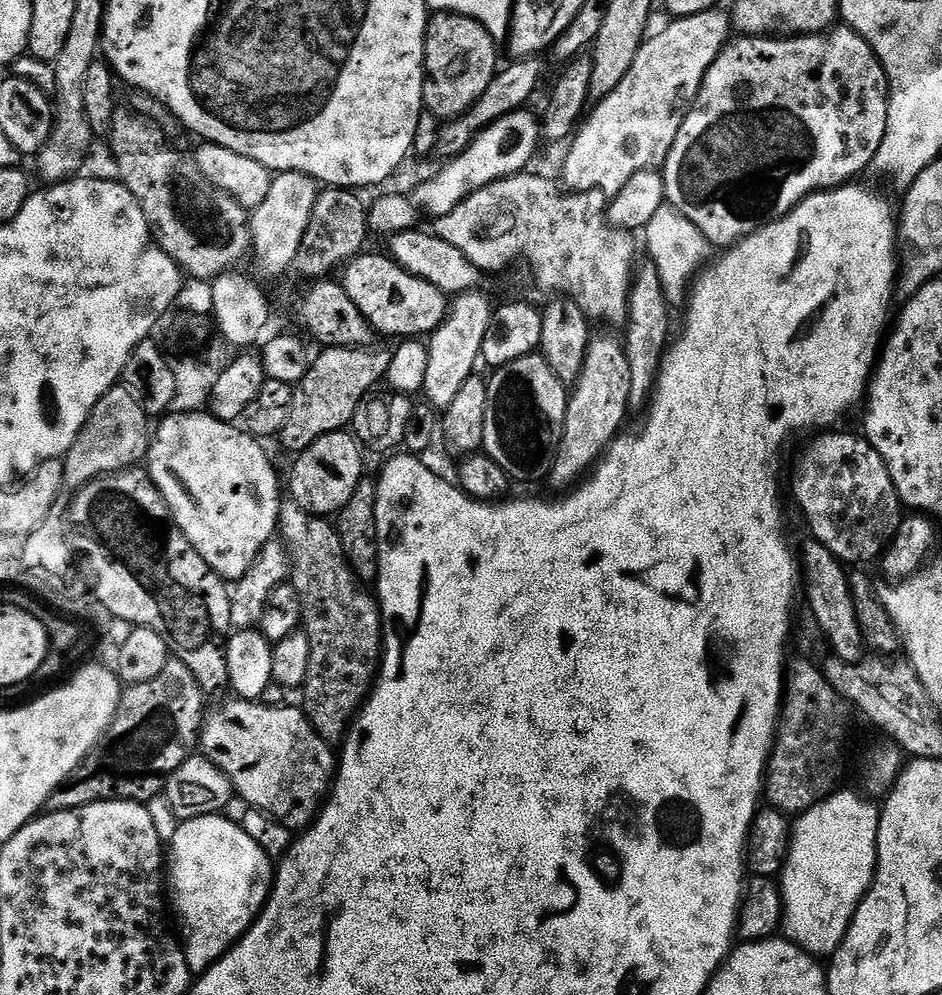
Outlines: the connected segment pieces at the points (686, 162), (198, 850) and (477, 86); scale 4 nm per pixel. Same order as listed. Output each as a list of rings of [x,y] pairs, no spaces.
[[[847,26],[833,27],[827,34],[792,34],[787,38],[740,36],[729,39],[698,85],[700,93],[696,96],[696,105],[693,106],[692,112],[685,114],[684,121],[679,121],[672,147],[668,151],[667,159],[663,161],[665,201],[671,204],[677,200],[675,211],[696,227],[701,237],[705,236],[712,244],[730,246],[738,240],[743,240],[749,233],[755,232],[761,221],[775,213],[772,212],[775,208],[778,210],[777,213],[783,214],[814,192],[839,187],[856,178],[864,167],[865,169],[869,167],[868,127],[871,126],[872,119],[876,116],[876,107],[879,109],[882,104],[881,97],[880,100],[876,97],[876,76],[872,73],[872,66],[874,67],[874,57],[867,42],[853,28]]]
[[[224,814],[193,816],[191,820],[177,823],[176,833],[166,848],[166,896],[180,923],[178,936],[182,941],[184,961],[193,973],[203,973],[245,931],[265,899],[272,868],[269,863],[270,857],[262,846],[250,838],[236,820],[227,820]]]
[[[436,12],[429,19],[428,30],[424,33],[424,66],[422,69],[422,88],[424,84],[424,108],[429,113],[447,122],[463,116],[473,104],[477,104],[484,91],[492,85],[498,75],[496,68],[496,44],[494,36],[478,20],[471,16],[460,16],[456,12]]]

